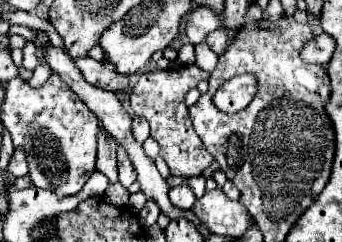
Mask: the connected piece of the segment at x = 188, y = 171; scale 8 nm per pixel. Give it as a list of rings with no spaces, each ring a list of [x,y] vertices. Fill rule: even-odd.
[[[195,64],[179,66],[171,70],[155,70],[139,76],[131,88],[131,108],[137,116],[143,116],[151,126],[151,138],[161,146],[161,158],[167,162],[173,176],[201,176],[203,170],[211,164],[213,156],[205,150],[203,140],[193,128],[185,106],[185,94],[191,88],[197,88],[201,80],[207,80],[207,72],[199,70]]]

